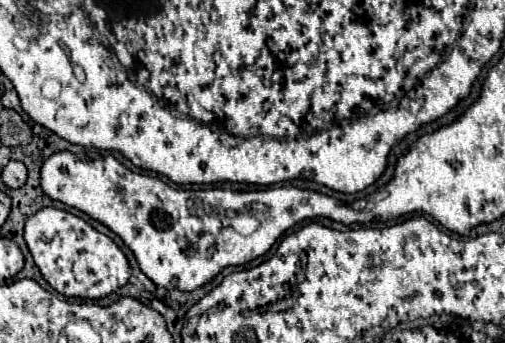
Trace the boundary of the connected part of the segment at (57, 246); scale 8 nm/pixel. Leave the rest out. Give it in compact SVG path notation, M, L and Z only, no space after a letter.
M45 207L25 221L25 243L39 267L43 279L65 297L101 299L129 281L129 263L123 251L103 233L95 231L81 217Z

